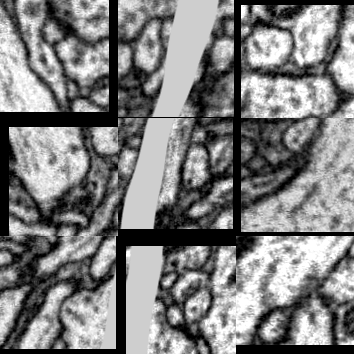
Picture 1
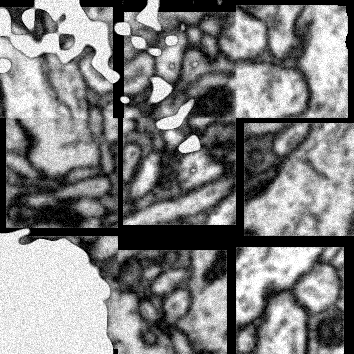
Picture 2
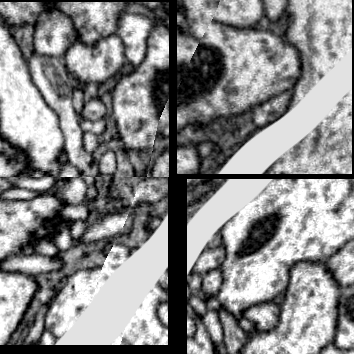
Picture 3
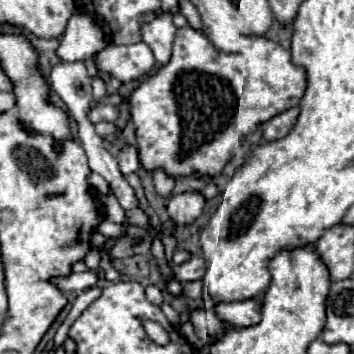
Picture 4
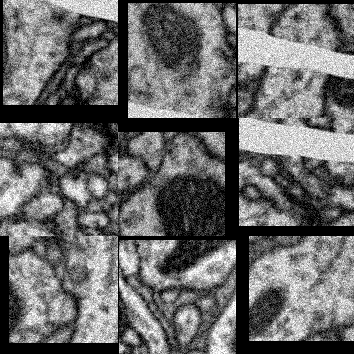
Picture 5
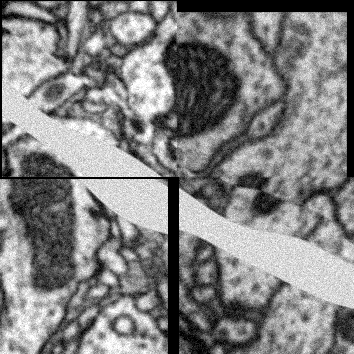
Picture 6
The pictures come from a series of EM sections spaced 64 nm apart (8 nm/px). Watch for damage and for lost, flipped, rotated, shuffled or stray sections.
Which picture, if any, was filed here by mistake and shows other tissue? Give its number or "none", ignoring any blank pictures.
none

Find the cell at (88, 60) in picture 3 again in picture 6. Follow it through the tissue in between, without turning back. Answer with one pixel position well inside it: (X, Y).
(130, 30)

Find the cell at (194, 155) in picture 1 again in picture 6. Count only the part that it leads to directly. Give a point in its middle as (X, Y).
(185, 246)

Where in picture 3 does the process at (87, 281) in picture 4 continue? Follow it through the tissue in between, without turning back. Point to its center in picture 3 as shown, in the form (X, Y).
(32, 265)

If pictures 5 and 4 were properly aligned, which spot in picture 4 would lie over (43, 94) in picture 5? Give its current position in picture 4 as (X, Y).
(43, 344)

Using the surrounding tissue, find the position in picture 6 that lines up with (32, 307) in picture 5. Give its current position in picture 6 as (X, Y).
(244, 85)

